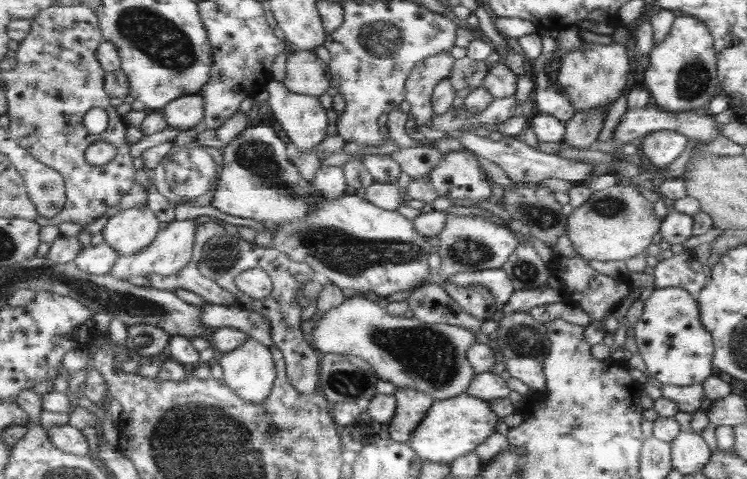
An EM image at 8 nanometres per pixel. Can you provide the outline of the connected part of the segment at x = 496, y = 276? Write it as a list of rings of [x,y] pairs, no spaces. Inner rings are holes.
[[[481,270],[469,274],[461,272],[453,275],[451,279],[447,279],[447,282],[464,286],[483,285],[495,295],[499,311],[504,311],[516,291],[513,282],[503,270]]]

